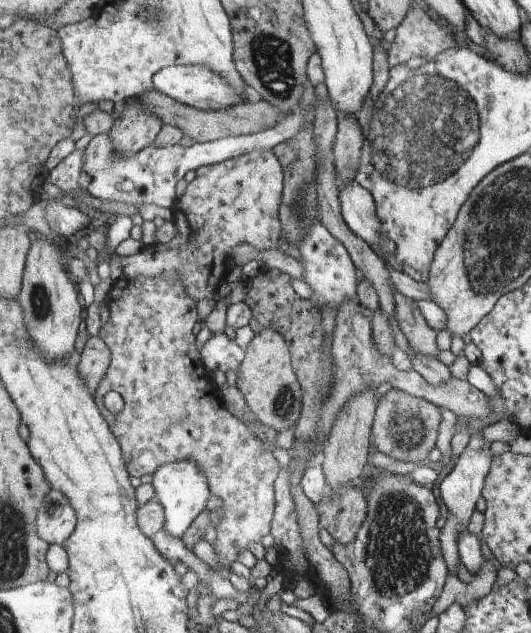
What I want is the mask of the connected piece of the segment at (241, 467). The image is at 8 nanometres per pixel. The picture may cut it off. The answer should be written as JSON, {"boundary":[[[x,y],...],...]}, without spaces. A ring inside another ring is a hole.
{"boundary":[[[167,274],[161,275],[159,278],[150,277],[136,277],[135,279],[127,278],[125,276],[120,277],[115,281],[107,295],[105,303],[109,307],[109,319],[105,325],[101,328],[100,335],[111,348],[112,362],[108,369],[107,375],[100,383],[98,390],[96,391],[96,401],[99,407],[102,409],[103,415],[107,418],[115,437],[118,437],[119,443],[122,445],[123,457],[126,460],[130,474],[133,477],[143,477],[143,475],[154,475],[158,469],[165,464],[191,460],[200,468],[206,472],[208,481],[210,482],[211,493],[217,496],[222,501],[223,517],[220,519],[217,525],[217,539],[215,541],[216,554],[219,560],[225,568],[222,571],[212,569],[222,577],[229,577],[229,568],[238,560],[238,557],[247,550],[249,545],[253,543],[265,543],[267,535],[272,533],[272,525],[274,523],[274,515],[276,512],[276,481],[281,469],[279,469],[279,461],[273,457],[271,450],[267,449],[263,443],[263,440],[247,425],[243,420],[240,420],[237,416],[231,413],[230,409],[225,405],[222,397],[220,396],[220,389],[215,384],[210,376],[207,367],[202,360],[202,350],[197,347],[197,339],[195,339],[195,325],[199,319],[199,311],[197,311],[197,302],[191,299],[187,293],[185,293],[185,287],[181,285],[179,279],[169,279]],[[111,391],[117,391],[124,399],[124,408],[118,412],[111,412],[105,407],[105,395],[111,393]]]}

